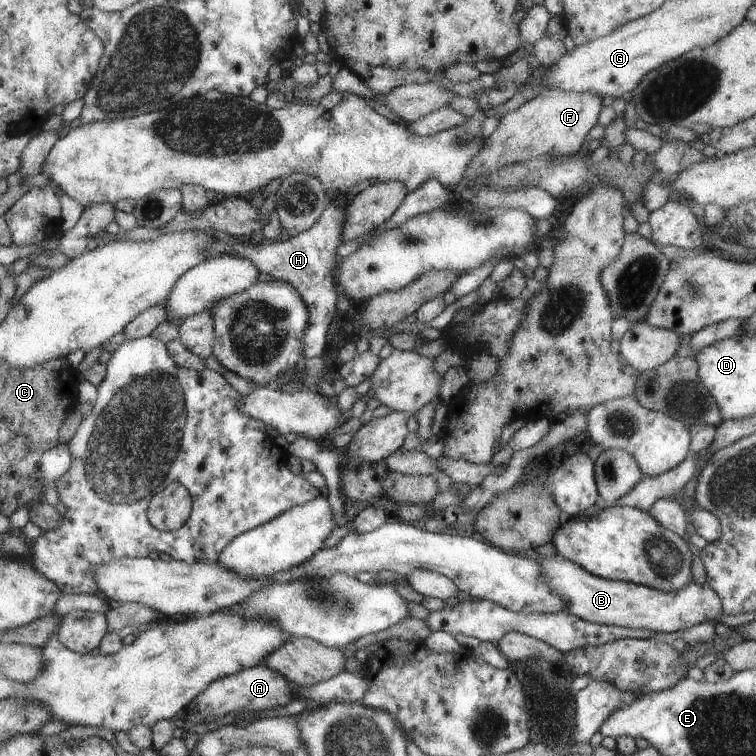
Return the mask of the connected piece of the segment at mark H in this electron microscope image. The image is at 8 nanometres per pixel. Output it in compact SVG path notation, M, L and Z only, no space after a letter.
M337 190L337 194L327 202L321 216L307 229L285 239L284 241L270 241L264 244L250 242L220 242L214 239L211 242L210 252L206 259L219 254L235 254L246 258L259 270L270 274L273 279L279 279L295 287L302 296L303 302L309 307L309 324L303 333L303 358L321 356L325 348L327 326L335 312L335 286L333 286L333 264L335 264L335 248L339 246L339 232L343 232L343 225L347 218L347 202L351 202L351 195L346 190Z

